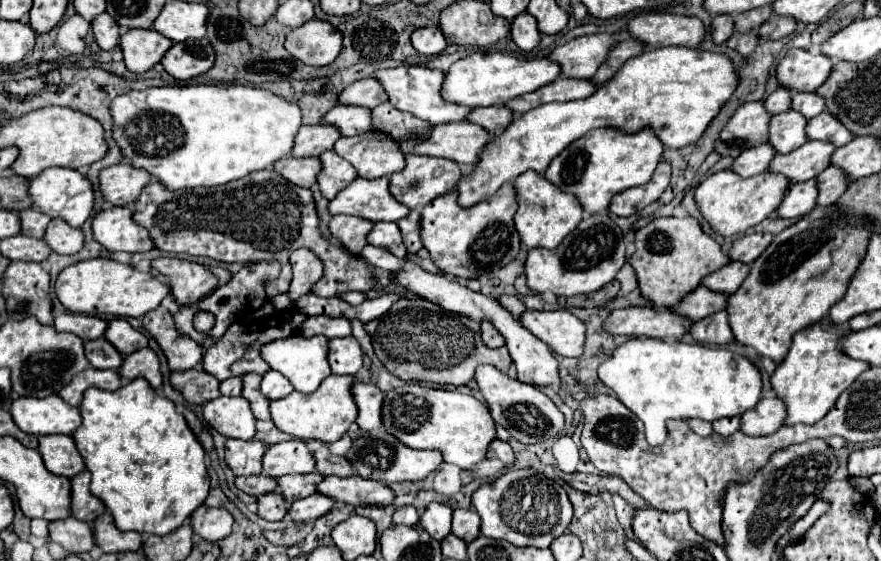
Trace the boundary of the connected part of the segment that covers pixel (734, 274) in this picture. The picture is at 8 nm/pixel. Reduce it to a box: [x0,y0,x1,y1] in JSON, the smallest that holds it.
[701,262,749,294]

